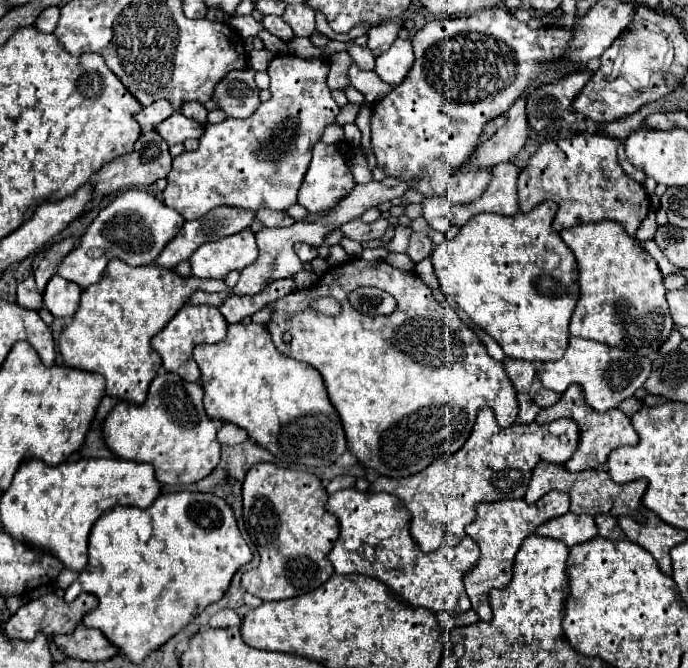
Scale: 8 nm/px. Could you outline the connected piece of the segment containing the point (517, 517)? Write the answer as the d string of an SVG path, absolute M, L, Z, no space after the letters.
M549 491L545 497L541 497L533 505L527 505L523 499L505 499L505 501L495 501L495 503L479 503L475 511L477 511L477 519L471 525L467 525L465 531L479 545L481 557L477 565L471 569L471 573L465 577L465 589L473 603L473 611L483 621L491 621L493 613L489 605L489 591L493 587L503 589L509 585L513 559L523 539L533 535L535 529L543 525L545 521L565 515L569 511L569 495L561 491Z

